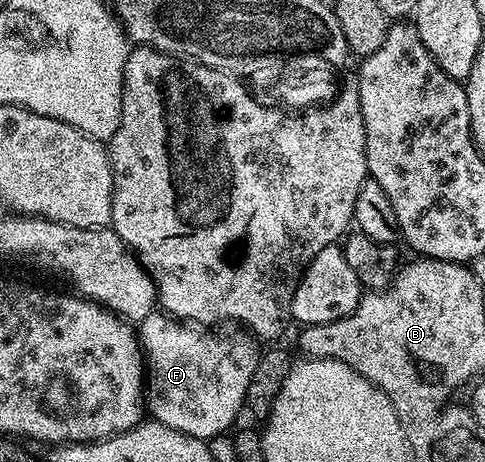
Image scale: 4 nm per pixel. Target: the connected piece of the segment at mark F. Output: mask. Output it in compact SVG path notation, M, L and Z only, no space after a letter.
M160 309L152 311L139 323L141 350L147 364L147 390L144 392L143 402L152 422L162 423L167 425L167 429L175 429L179 433L187 433L206 441L224 436L228 427L236 421L241 407L243 411L255 362L254 340L248 334L212 335L209 331L212 330L174 319Z

